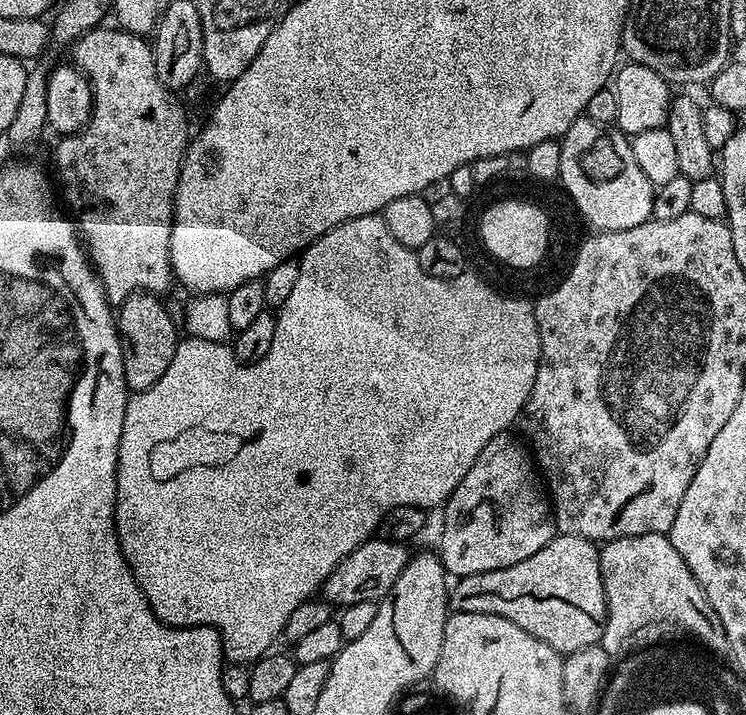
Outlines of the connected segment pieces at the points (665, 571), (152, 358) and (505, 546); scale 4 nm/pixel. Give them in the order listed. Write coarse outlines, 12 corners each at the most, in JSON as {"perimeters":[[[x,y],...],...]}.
{"perimeters":[[[665,533],[607,541],[599,647],[667,636],[728,648],[722,618]],[[154,292],[118,305],[124,382],[141,392],[162,378],[178,343]],[[490,438],[443,505],[453,577],[557,535],[529,449]]]}

